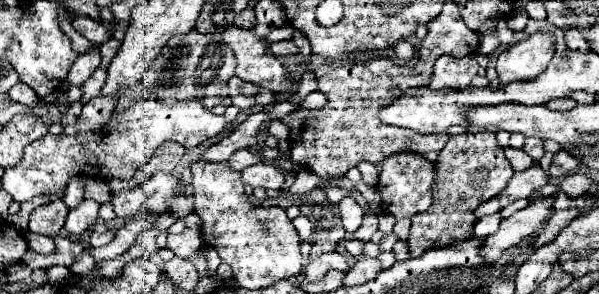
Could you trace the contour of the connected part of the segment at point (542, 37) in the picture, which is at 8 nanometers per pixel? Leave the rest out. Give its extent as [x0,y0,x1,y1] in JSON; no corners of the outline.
[497,34,555,84]

